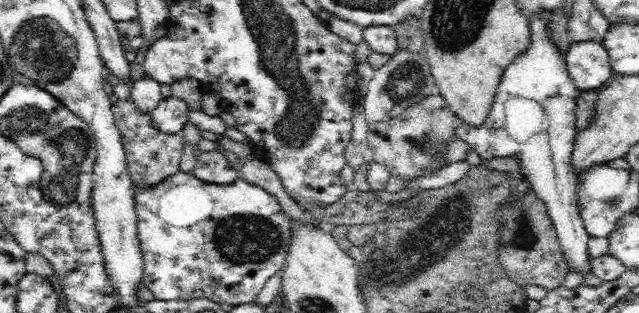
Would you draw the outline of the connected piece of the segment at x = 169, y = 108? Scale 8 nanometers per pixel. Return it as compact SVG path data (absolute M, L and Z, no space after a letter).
M179 97L162 98L156 109L151 110L154 127L164 133L182 134L183 127L189 122L192 109Z

